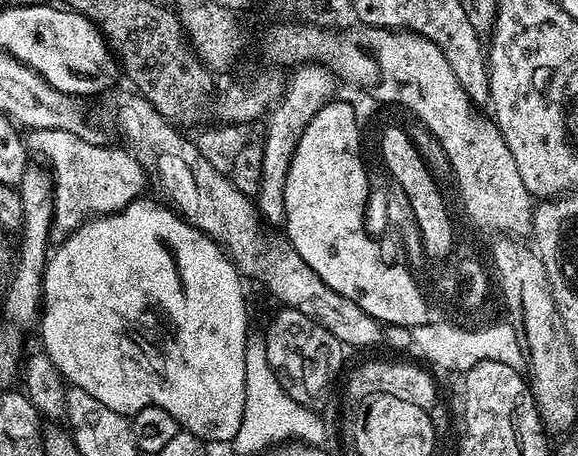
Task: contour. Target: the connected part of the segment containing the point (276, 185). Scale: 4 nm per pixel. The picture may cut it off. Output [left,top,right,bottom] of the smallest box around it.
[254,63,337,226]

